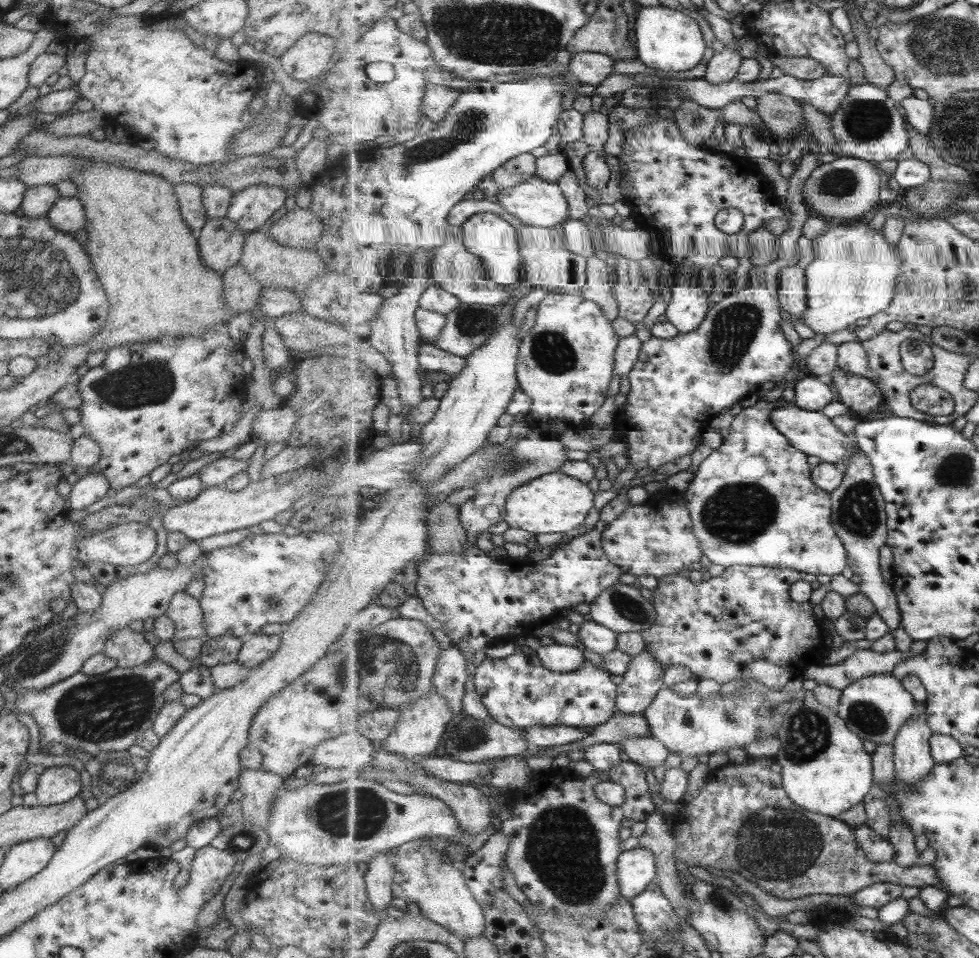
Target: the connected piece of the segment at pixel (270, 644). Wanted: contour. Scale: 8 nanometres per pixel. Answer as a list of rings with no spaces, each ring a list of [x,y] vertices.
[[[258,633],[244,637],[236,662],[249,669],[259,667],[263,661],[269,659],[277,651],[279,642],[280,634]]]

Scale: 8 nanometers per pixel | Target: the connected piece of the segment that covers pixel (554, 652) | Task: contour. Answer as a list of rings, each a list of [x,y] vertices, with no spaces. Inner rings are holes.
[[[553,643],[550,646],[533,644],[535,655],[541,659],[542,664],[555,672],[573,672],[584,667],[585,656],[577,646],[563,646]]]

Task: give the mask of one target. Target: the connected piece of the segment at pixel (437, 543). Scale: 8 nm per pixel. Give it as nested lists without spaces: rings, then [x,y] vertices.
[[[449,500],[431,508],[428,514],[431,553],[462,553],[468,547],[468,530],[460,516],[460,506]]]

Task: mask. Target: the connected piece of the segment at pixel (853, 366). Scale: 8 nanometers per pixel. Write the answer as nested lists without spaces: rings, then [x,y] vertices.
[[[861,341],[841,343],[838,350],[839,368],[859,376],[866,376],[874,383],[878,382],[876,372],[871,368],[871,363]]]

